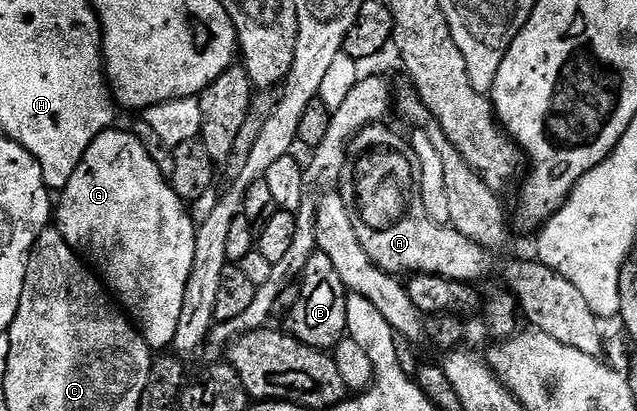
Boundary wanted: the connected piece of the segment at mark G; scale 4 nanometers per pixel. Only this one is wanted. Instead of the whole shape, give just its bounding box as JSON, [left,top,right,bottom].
[54,126,197,350]

